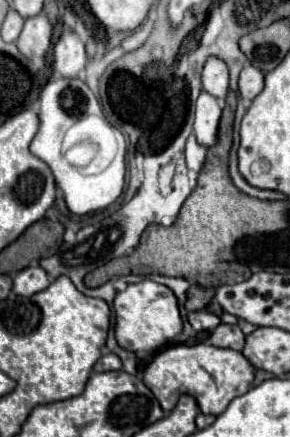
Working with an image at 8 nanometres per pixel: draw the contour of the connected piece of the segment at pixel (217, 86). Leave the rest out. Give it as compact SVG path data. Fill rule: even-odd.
M217 57L207 59L201 81L203 81L203 89L209 95L217 97L219 101L225 101L227 89L229 89L229 69L221 59L217 59Z

